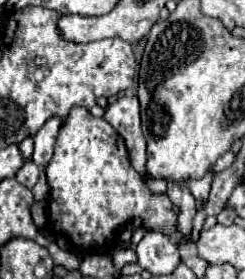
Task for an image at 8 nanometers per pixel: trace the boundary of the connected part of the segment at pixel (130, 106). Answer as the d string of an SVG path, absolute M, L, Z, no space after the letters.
M129 94L129 96L123 96L123 98L115 100L113 104L107 106L103 118L125 140L133 168L139 174L145 174L145 162L147 162L145 136L141 132L141 116L139 116L139 100L137 100L137 96Z

